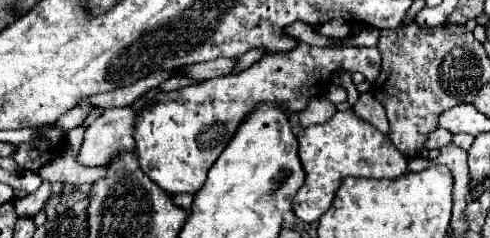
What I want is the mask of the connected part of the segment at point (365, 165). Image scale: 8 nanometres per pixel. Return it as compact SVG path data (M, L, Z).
M353 110L335 112L325 124L309 126L297 134L299 160L305 170L305 184L293 198L293 212L299 220L317 222L333 202L333 196L345 176L363 178L397 178L407 172L407 158L401 154L389 136L379 132L369 122L361 120Z

